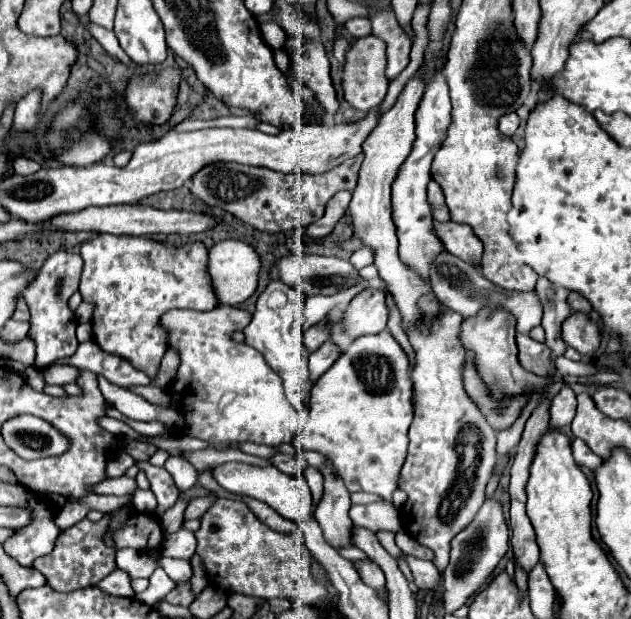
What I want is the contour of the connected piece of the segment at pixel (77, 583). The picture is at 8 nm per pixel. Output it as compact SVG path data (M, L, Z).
M108 514L100 522L90 522L88 518L80 520L72 528L64 530L64 534L60 534L60 542L56 542L56 550L52 550L52 554L38 558L34 562L34 568L46 576L46 582L54 590L72 592L78 588L96 586L116 568L114 550L102 542L102 534L108 530L108 520L110 520Z

